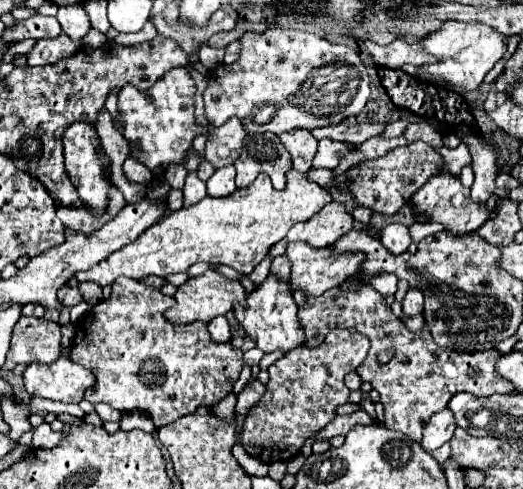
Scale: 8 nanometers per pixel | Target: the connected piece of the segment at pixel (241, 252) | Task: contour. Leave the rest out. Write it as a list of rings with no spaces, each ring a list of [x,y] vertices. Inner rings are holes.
[[[290,169],[286,177],[288,177],[288,181],[286,181],[284,191],[276,191],[270,183],[270,177],[260,173],[252,185],[248,185],[244,189],[236,189],[228,197],[222,197],[222,199],[204,197],[196,205],[182,207],[182,209],[170,213],[168,217],[164,217],[158,225],[154,225],[154,229],[148,229],[146,233],[142,233],[142,237],[138,237],[138,241],[130,243],[126,249],[112,253],[106,261],[90,267],[88,271],[74,273],[74,277],[78,283],[94,281],[100,287],[106,287],[106,285],[112,285],[120,275],[126,275],[132,279],[144,279],[150,275],[168,277],[172,273],[186,271],[188,267],[192,267],[196,263],[222,263],[222,265],[236,269],[242,275],[250,275],[254,271],[254,267],[268,255],[270,247],[286,237],[286,233],[290,231],[292,225],[296,225],[300,221],[308,221],[312,215],[316,215],[324,205],[328,205],[332,201],[330,191],[320,187],[318,183],[310,181],[306,177],[306,173],[298,173],[296,169]]]

